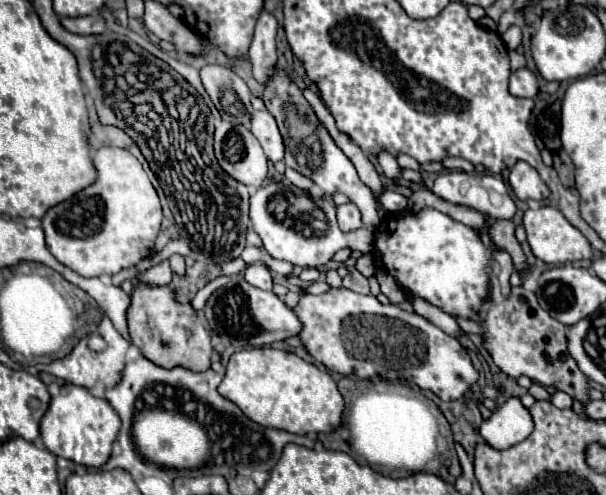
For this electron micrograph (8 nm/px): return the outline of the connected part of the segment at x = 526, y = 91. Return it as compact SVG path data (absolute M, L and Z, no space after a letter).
M517 69L511 73L511 79L509 79L509 93L513 97L527 97L527 99L533 99L537 95L537 79L535 75L529 71L529 69Z

